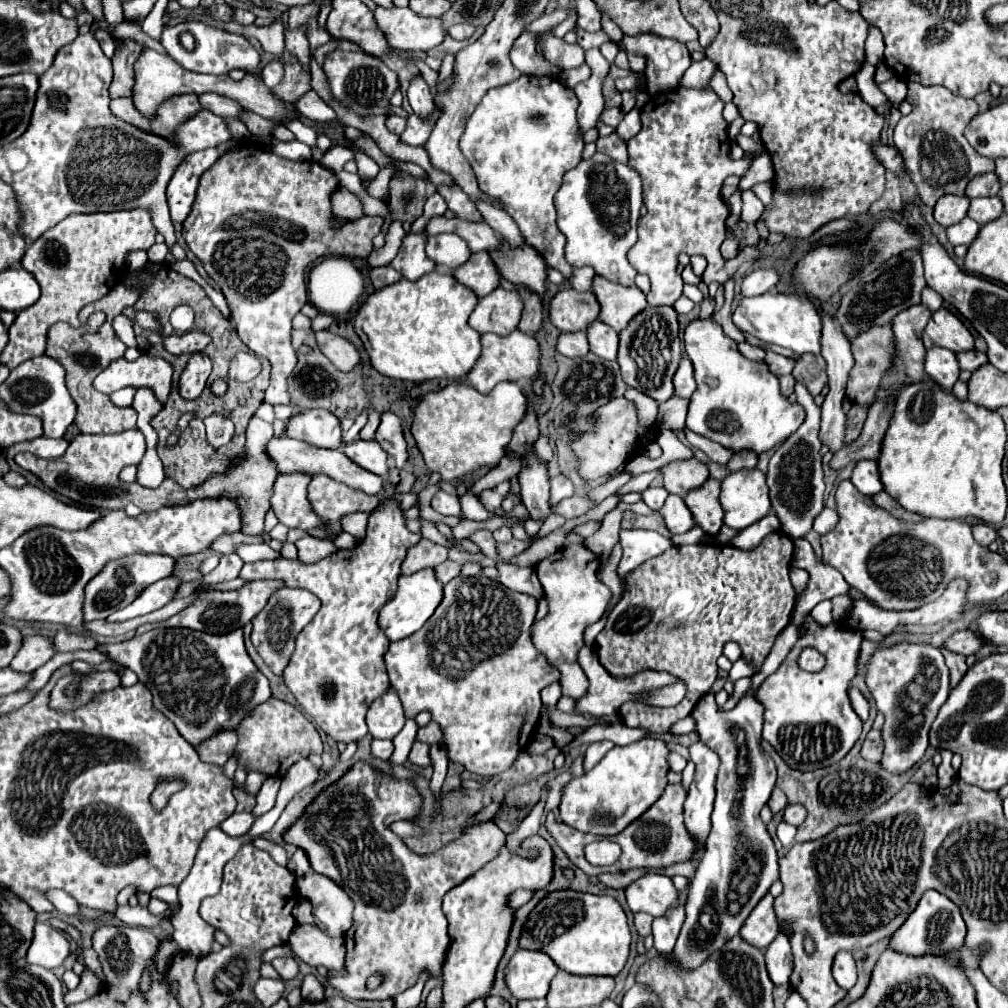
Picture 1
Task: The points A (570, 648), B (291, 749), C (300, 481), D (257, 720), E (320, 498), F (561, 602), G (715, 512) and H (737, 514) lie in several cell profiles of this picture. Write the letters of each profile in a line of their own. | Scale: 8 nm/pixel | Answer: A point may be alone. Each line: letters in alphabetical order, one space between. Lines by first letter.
A F
B D
C
E
G
H

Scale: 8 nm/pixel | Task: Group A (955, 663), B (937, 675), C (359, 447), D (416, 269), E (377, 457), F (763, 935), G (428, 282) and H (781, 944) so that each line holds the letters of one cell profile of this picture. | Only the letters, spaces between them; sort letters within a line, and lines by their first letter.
A
B
C E
D
F
G
H

